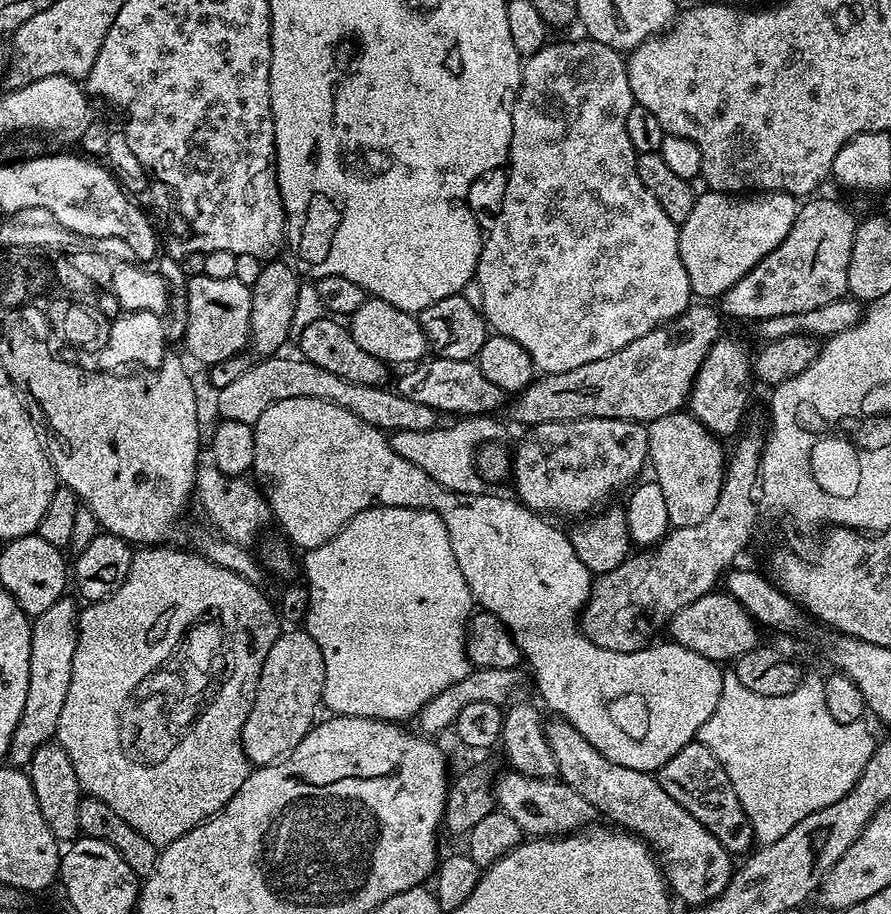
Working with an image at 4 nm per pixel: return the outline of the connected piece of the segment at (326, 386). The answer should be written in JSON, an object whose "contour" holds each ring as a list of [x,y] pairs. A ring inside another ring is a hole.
{"contour":[[[282,356],[265,357],[253,363],[238,379],[217,391],[221,419],[240,421],[254,426],[258,418],[274,402],[308,397],[338,404],[342,406],[342,410],[350,410],[350,414],[358,417],[363,424],[369,424],[388,434],[402,430],[430,430],[437,427],[438,413],[435,409],[422,406],[422,402],[410,402],[410,398],[398,394],[391,387],[350,382],[338,374],[331,373],[325,367],[316,366],[301,357],[280,357]]]}

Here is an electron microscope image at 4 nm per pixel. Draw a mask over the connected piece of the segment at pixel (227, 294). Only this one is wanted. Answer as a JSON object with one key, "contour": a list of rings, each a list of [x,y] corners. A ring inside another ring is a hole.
{"contour":[[[235,275],[187,277],[188,321],[182,341],[188,352],[204,366],[221,363],[249,347],[252,290]]]}

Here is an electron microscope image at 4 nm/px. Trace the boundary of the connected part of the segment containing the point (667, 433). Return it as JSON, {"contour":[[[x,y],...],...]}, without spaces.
{"contour":[[[687,410],[662,414],[662,418],[647,421],[646,427],[650,468],[656,471],[654,482],[666,497],[669,525],[681,528],[683,524],[702,523],[710,510],[714,510],[724,485],[726,452],[724,456],[721,437],[709,432],[708,427]]]}

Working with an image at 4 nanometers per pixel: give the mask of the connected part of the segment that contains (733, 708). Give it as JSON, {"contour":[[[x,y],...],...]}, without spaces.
{"contour":[[[728,674],[724,677],[724,685],[722,686],[722,694],[718,698],[718,706],[714,706],[710,718],[706,722],[702,722],[700,727],[699,743],[705,744],[714,754],[714,758],[718,758],[718,762],[726,770],[726,778],[730,778],[730,786],[734,790],[734,794],[738,794],[738,802],[746,814],[748,824],[752,827],[755,843],[760,846],[778,842],[778,838],[782,838],[782,834],[794,830],[794,826],[798,826],[798,822],[802,822],[802,818],[806,818],[826,806],[838,802],[838,798],[845,796],[855,786],[862,774],[862,770],[866,766],[866,762],[870,762],[874,739],[872,740],[872,732],[867,728],[867,723],[864,720],[846,722],[845,724],[838,722],[831,716],[824,699],[816,698],[816,700],[811,700],[810,697],[803,696],[802,693],[803,691],[797,690],[778,698],[766,698],[746,690],[746,686],[742,686],[742,682],[738,682],[735,674]]]}

